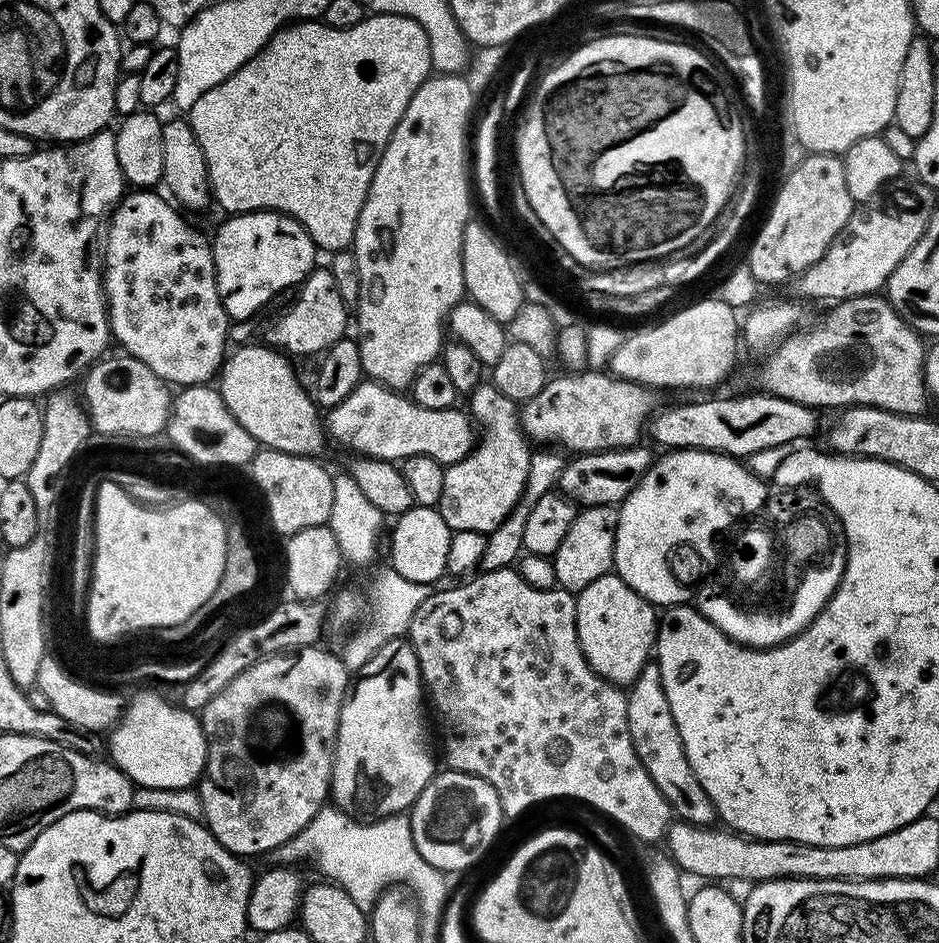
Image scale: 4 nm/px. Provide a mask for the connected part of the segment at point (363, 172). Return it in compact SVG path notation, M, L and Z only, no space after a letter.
M368 14L364 20L349 29L334 29L319 19L293 22L280 29L272 41L260 51L257 56L250 58L226 82L214 86L214 90L206 90L198 102L187 112L186 119L194 130L194 138L198 138L198 146L202 146L202 154L208 167L208 181L212 183L212 197L215 203L225 208L225 213L239 214L241 212L283 212L292 217L304 227L306 234L316 244L317 249L325 253L345 251L356 237L358 218L362 214L362 206L368 197L376 167L380 165L382 154L394 134L394 126L406 114L406 106L414 98L418 86L428 79L432 67L432 51L426 38L426 30L405 16L386 16L383 14Z

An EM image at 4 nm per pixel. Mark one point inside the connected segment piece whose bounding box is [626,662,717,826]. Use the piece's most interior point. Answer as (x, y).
(653, 733)

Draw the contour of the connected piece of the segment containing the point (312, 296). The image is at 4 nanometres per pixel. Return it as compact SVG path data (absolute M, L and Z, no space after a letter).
M317 266L313 268L312 273L308 275L307 278L304 279L304 283L299 285L295 289L294 295L296 295L296 301L293 302L292 305L289 306L288 309L285 310L284 316L280 316L276 321L273 322L272 325L268 328L268 340L267 343L271 345L271 347L277 350L283 350L285 353L293 354L292 352L297 352L300 356L312 356L315 357L317 354L323 354L330 346L334 346L334 342L338 342L339 340L345 339L346 333L344 332L347 328L350 328L350 308L349 305L344 303L344 299L342 298L342 294L338 294L338 285L334 283L334 274L330 269L326 266Z

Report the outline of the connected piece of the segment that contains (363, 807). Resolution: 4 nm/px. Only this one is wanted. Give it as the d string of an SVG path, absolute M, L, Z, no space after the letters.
M406 638L390 640L362 668L340 706L340 729L332 758L330 800L341 810L353 810L360 818L383 818L407 813L426 786L437 775L436 760L428 745L424 725L426 689L414 646Z

